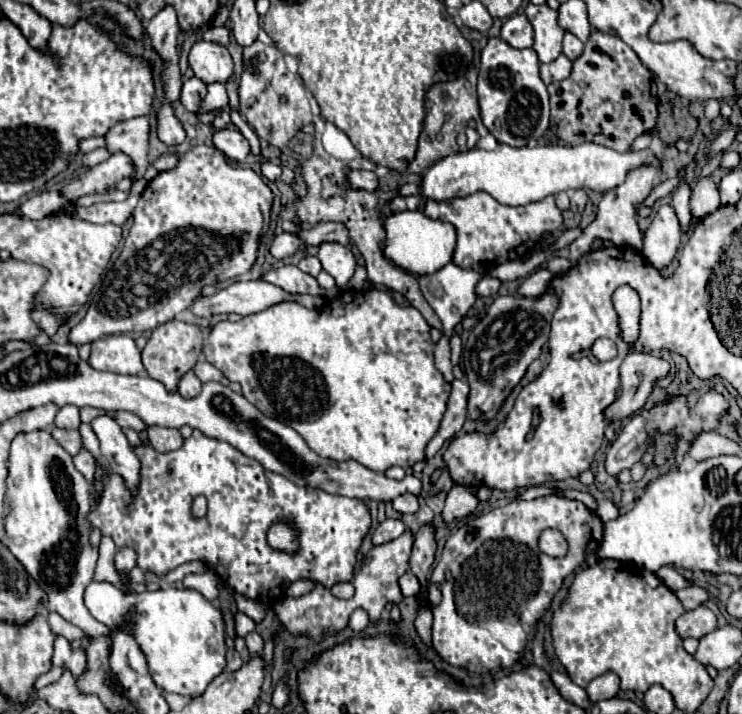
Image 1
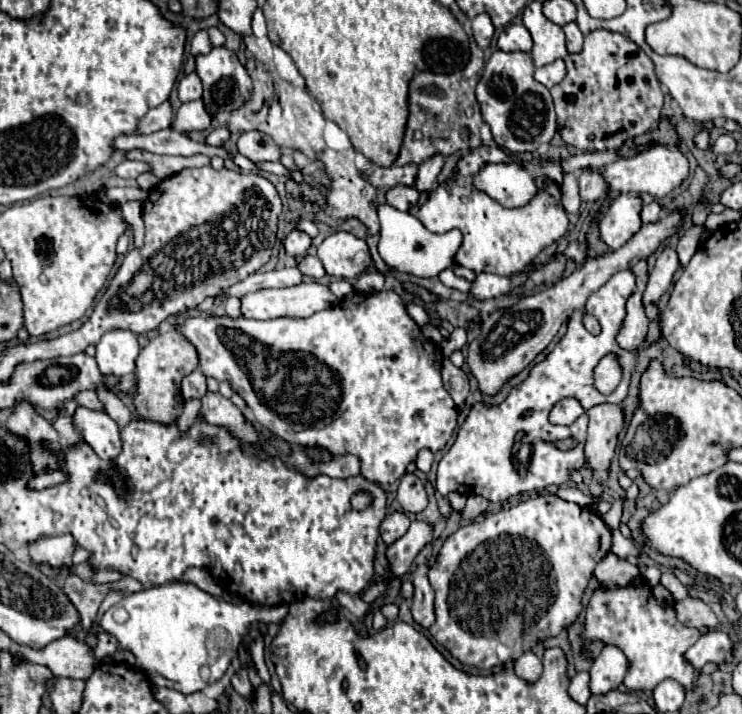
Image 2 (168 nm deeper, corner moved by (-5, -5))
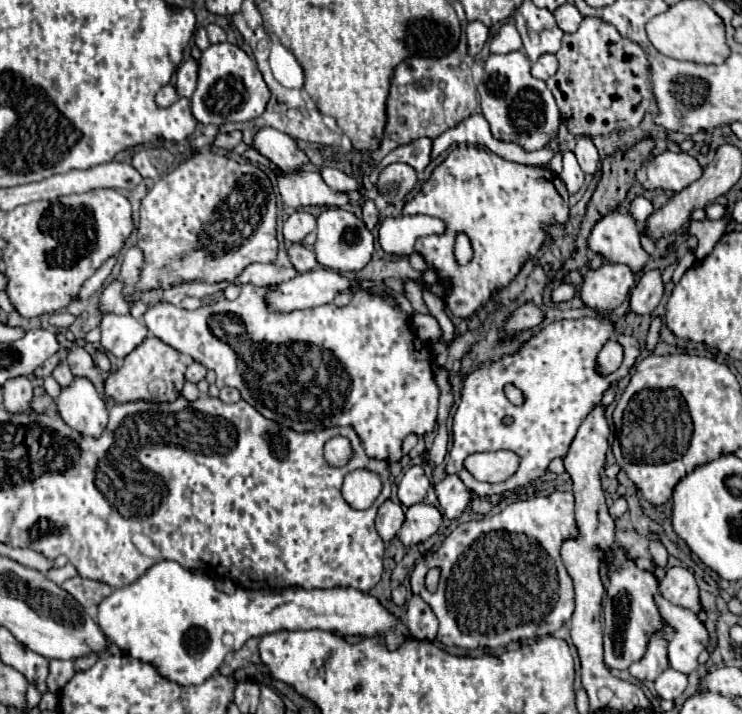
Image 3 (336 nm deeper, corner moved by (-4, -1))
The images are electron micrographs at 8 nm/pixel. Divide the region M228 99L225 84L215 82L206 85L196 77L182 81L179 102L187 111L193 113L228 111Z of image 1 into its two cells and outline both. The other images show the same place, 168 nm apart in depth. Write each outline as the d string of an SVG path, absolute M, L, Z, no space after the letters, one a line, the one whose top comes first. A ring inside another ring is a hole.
M196 77L183 79L179 102L187 111L198 113L201 99L205 96L207 85Z
M215 82L207 85L205 96L201 99L199 105L200 113L228 111L228 94L226 93L225 84Z

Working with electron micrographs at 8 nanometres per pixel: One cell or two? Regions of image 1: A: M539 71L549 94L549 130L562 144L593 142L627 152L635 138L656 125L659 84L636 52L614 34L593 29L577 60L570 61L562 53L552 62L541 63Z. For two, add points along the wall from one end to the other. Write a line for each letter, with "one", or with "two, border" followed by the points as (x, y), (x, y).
A: two, border (572, 61), (569, 74), (565, 78), (550, 82), (547, 85)

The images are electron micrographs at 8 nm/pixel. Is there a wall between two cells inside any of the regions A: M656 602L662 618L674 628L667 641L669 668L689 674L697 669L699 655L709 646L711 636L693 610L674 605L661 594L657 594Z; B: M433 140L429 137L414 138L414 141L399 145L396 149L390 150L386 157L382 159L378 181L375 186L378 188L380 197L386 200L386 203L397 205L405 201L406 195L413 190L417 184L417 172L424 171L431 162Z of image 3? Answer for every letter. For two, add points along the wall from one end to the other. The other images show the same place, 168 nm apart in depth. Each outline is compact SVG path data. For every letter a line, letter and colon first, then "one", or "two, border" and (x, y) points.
A: one
B: two, border (382, 168), (390, 162), (406, 162), (416, 172)

